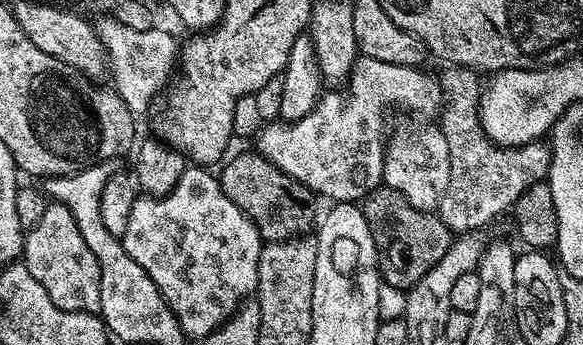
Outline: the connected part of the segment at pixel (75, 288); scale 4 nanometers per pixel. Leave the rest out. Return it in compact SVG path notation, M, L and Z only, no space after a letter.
M47 203L40 222L25 233L20 260L60 310L101 313L100 262L88 250L88 242L84 242L84 234L80 234L80 226L76 226L68 206Z

